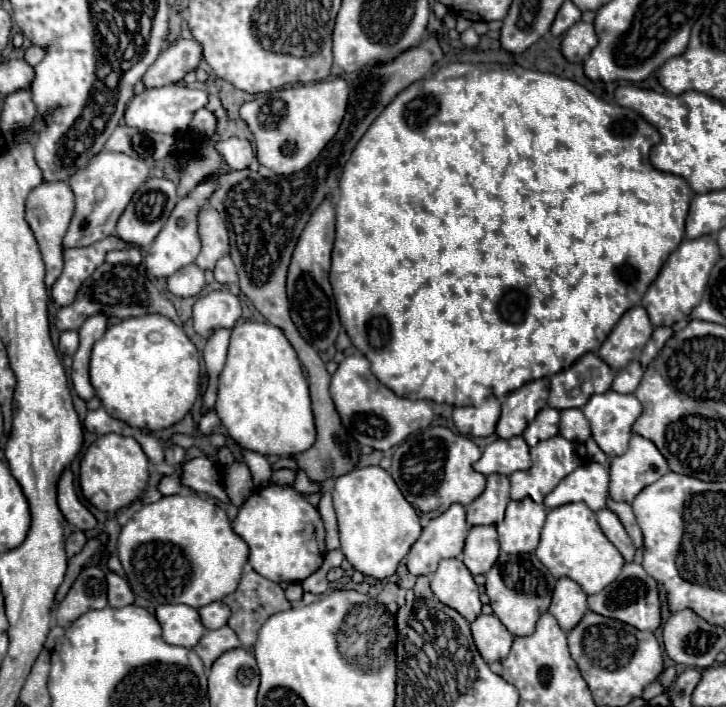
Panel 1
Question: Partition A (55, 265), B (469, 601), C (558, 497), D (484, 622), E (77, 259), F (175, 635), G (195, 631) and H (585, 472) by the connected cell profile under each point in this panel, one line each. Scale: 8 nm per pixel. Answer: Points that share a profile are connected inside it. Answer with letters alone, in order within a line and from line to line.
A
B
C H
D
E
F G

